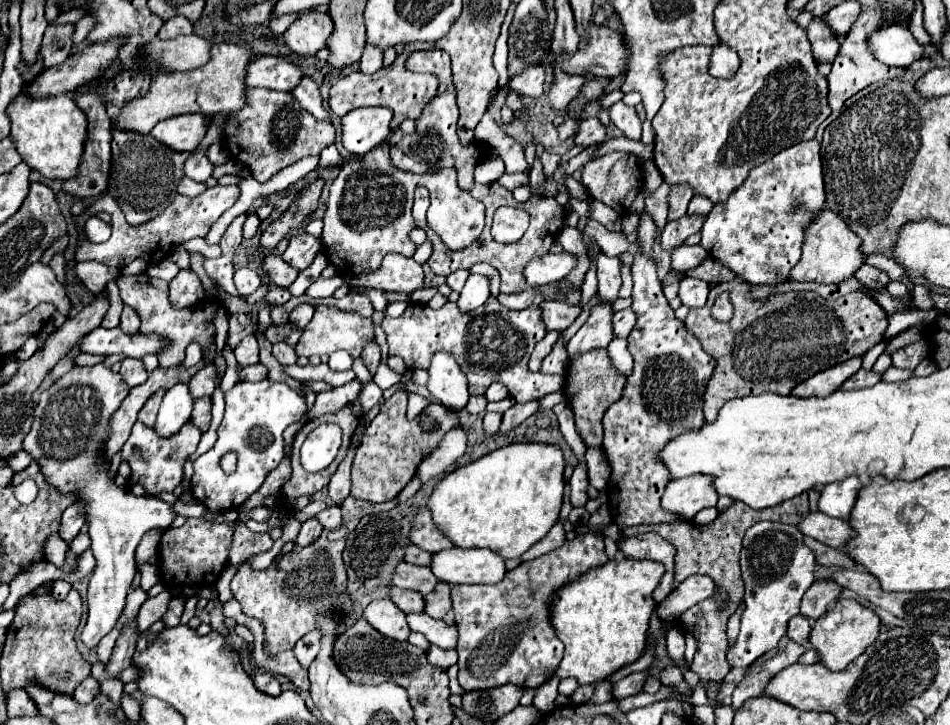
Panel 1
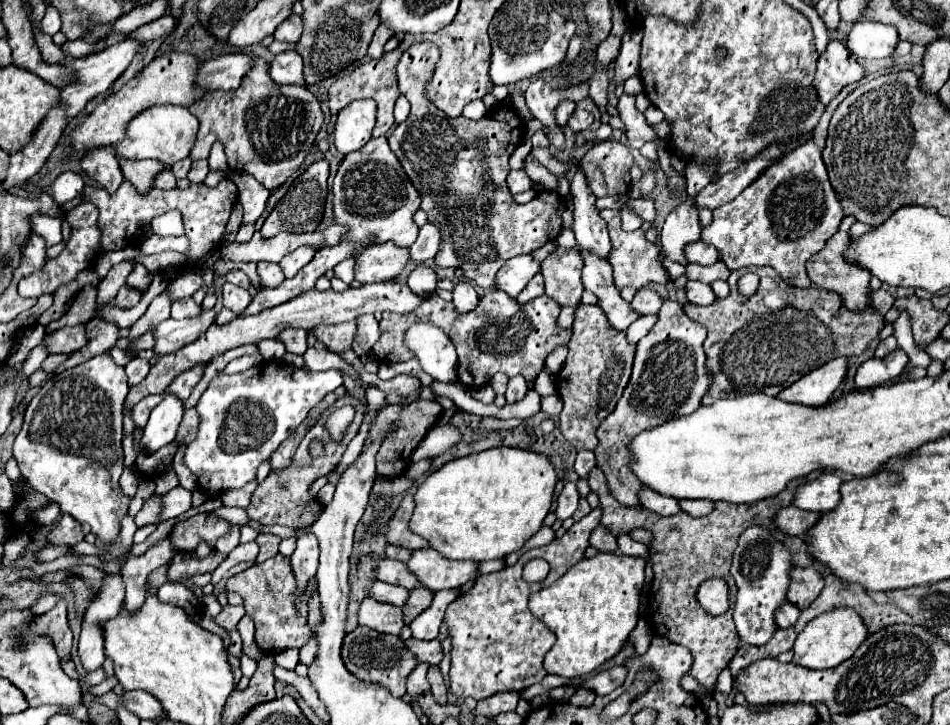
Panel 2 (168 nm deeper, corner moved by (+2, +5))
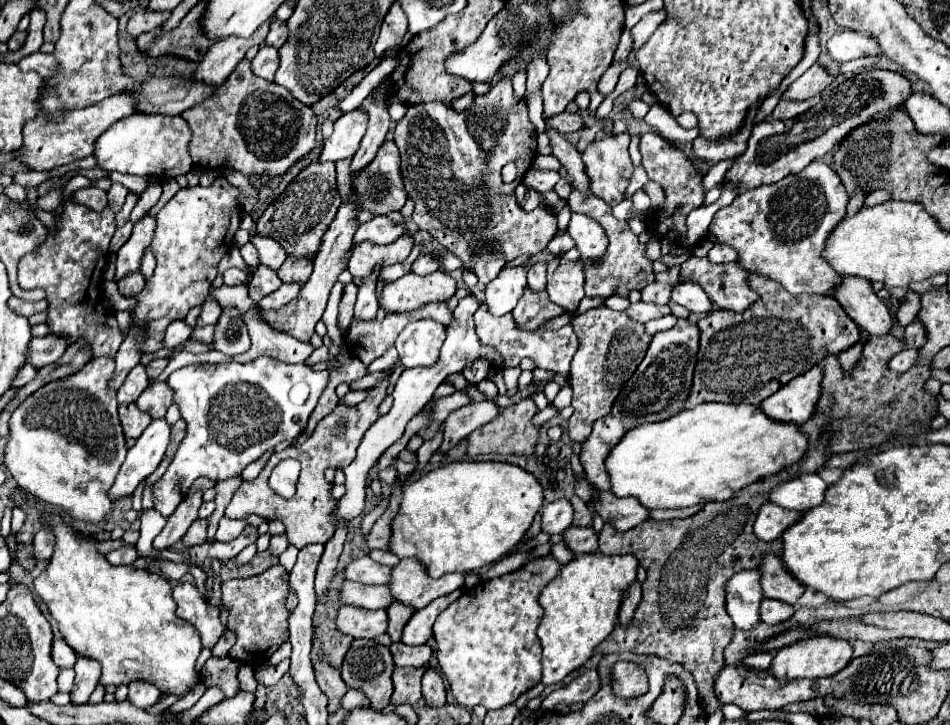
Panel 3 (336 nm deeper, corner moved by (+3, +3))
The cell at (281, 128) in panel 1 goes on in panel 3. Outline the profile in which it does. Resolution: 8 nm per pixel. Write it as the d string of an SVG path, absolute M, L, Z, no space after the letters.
M247 59L209 99L183 111L181 117L191 129L189 155L201 169L235 169L247 177L267 169L271 177L277 177L315 147L315 113L297 103L285 87L253 75Z

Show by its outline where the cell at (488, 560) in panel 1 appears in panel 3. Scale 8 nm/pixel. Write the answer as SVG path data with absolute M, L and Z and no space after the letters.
M401 559L399 565L391 569L387 587L393 595L393 601L413 609L423 609L433 599L463 587L463 575L443 575L441 579L429 579L425 571L415 567L413 559Z

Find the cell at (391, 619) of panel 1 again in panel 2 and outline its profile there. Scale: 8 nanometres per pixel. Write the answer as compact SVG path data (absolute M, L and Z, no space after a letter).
M366 597L358 611L358 623L366 625L370 629L376 629L378 633L390 633L400 635L404 623L402 609L390 603L380 603L372 597Z

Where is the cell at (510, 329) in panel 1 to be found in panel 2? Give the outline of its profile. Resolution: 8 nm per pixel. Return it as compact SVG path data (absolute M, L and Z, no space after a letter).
M498 289L488 291L480 299L474 311L458 313L452 303L444 301L440 295L434 293L430 299L422 301L422 305L416 307L412 313L396 315L396 313L384 311L380 319L380 341L378 345L374 345L374 353L380 359L388 359L392 363L412 359L414 353L404 343L406 331L416 323L432 323L450 337L450 341L458 351L458 359L460 359L458 381L462 385L466 387L488 385L490 377L498 371L508 375L508 379L512 379L514 375L522 375L526 383L530 383L540 373L546 355L558 345L566 345L570 341L570 329L556 327L558 313L560 313L560 305L546 295L526 305L520 305L508 293Z

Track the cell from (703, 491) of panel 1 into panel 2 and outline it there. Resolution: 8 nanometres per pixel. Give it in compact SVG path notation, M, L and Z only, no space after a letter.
M644 489L640 493L640 505L658 513L658 515L676 515L676 513L682 511L680 509L680 499L656 493L652 489Z

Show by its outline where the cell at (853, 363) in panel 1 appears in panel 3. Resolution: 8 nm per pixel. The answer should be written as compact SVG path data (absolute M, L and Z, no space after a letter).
M813 367L805 375L789 381L781 391L773 393L765 403L759 405L765 415L777 423L803 425L819 399L821 393L821 369Z

